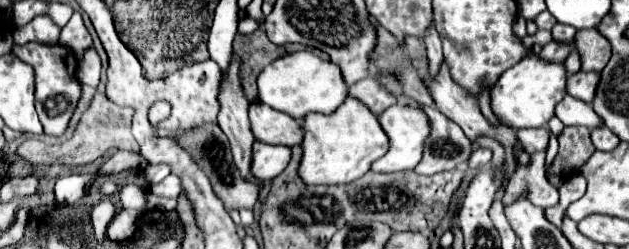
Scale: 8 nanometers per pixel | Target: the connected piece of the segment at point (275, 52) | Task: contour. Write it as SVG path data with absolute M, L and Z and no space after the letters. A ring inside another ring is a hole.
M255 31L249 35L237 35L233 41L233 53L241 61L241 85L247 89L247 99L257 101L257 77L271 61L279 59L283 53L293 53L301 49L299 45L273 45L265 31Z

